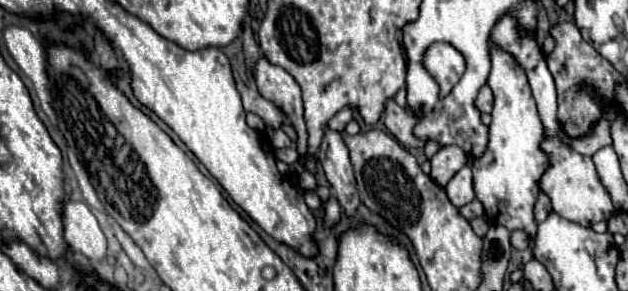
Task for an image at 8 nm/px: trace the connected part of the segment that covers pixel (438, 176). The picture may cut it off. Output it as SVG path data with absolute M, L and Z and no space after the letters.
M451 145L451 147L441 147L433 157L431 157L431 179L437 181L437 185L445 187L447 181L467 163L467 155L461 147Z

